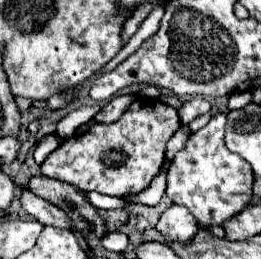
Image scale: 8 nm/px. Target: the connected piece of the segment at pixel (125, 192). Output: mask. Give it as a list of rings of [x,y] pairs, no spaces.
[[[138,96],[132,106],[114,124],[96,124],[82,136],[66,138],[40,166],[42,174],[78,186],[82,192],[100,192],[108,196],[132,196],[148,188],[150,180],[164,164],[168,140],[180,128],[176,108],[162,100]]]

